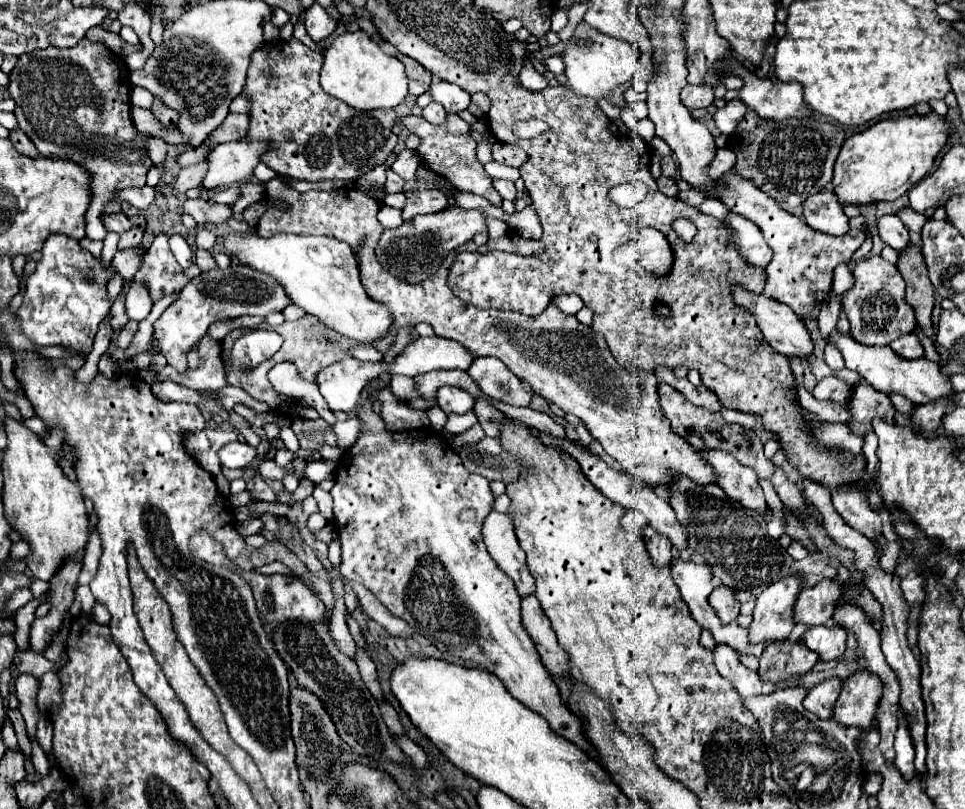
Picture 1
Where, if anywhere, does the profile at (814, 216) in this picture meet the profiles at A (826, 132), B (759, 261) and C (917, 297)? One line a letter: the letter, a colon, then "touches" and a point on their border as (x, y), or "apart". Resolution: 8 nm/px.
A: touches (813, 194)
B: apart
C: apart

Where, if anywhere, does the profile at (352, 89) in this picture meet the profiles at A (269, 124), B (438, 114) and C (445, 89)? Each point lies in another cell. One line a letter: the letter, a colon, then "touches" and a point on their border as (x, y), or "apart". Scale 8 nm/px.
A: touches (339, 98)
B: apart
C: apart

